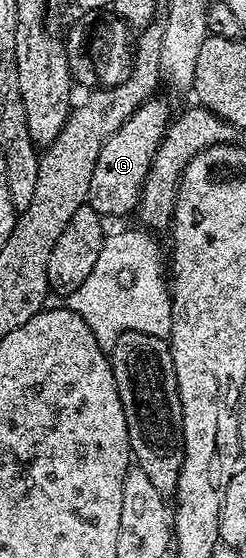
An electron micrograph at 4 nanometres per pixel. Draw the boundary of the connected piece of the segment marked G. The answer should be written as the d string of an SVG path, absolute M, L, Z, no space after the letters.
M153 97L131 115L116 130L102 147L98 155L98 165L94 167L94 177L90 177L90 193L87 206L92 207L101 217L108 215L128 215L140 206L140 194L144 191L144 182L152 168L152 158L156 156L158 145L164 139L170 123L168 107Z

